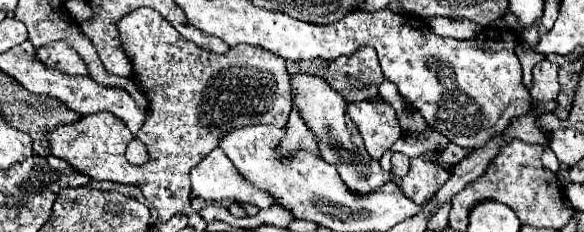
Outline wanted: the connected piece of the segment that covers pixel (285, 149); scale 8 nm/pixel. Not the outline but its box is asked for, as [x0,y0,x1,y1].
[277,109,319,157]

